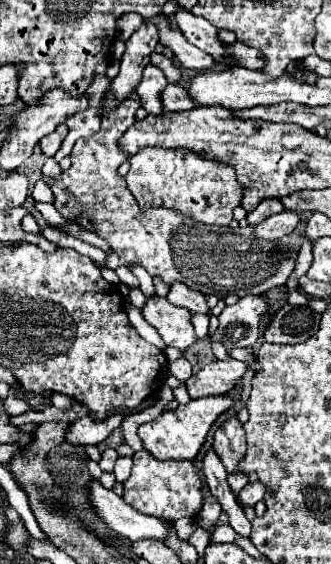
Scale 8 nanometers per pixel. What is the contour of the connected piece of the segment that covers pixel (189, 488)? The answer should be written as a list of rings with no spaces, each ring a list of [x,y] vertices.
[[[148,450],[132,456],[134,466],[130,478],[124,482],[124,500],[142,514],[162,514],[162,518],[176,522],[184,516],[198,516],[202,510],[202,480],[196,466],[188,460],[156,460]]]

